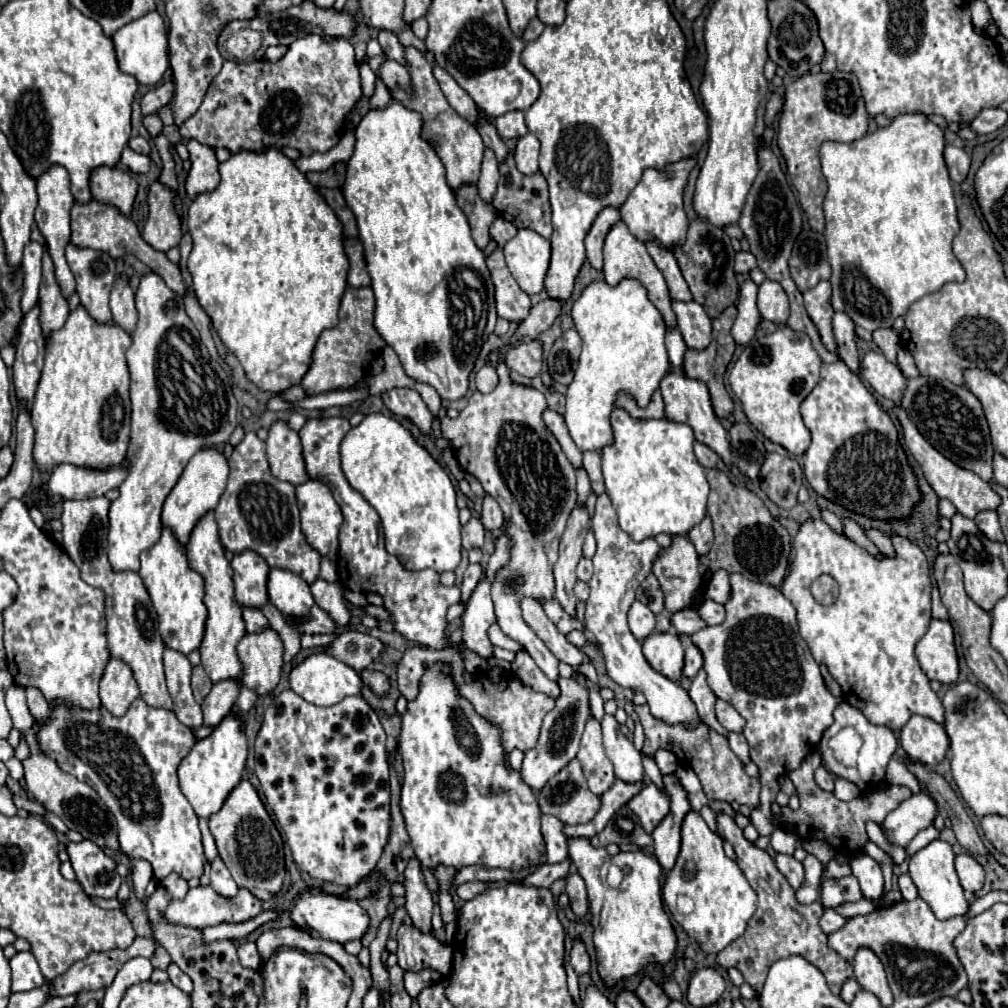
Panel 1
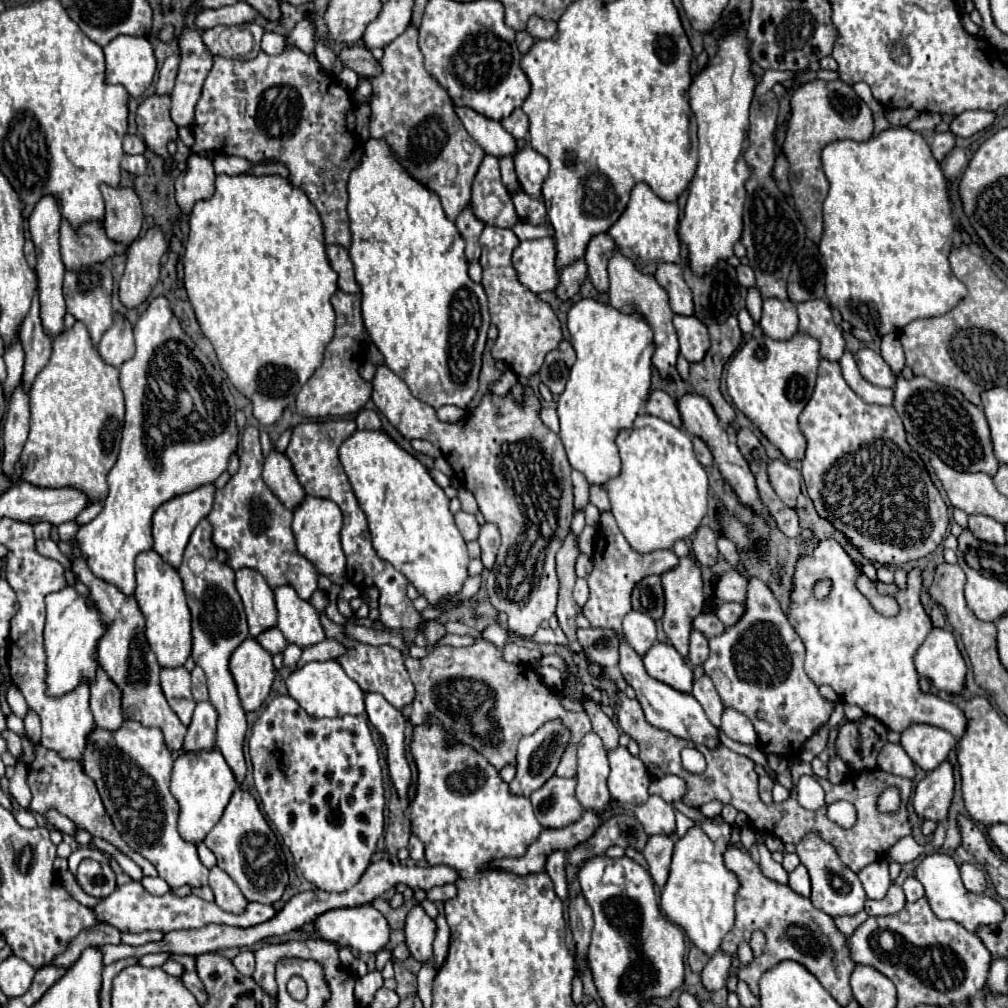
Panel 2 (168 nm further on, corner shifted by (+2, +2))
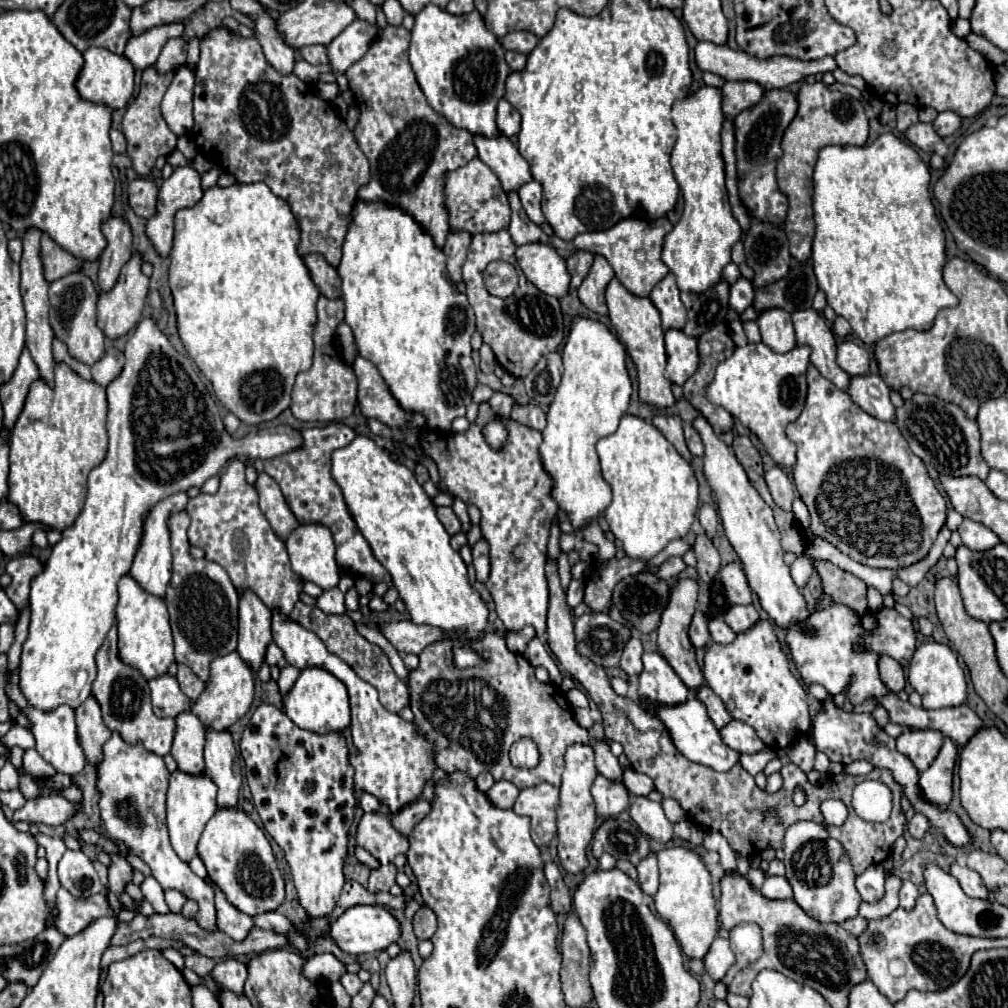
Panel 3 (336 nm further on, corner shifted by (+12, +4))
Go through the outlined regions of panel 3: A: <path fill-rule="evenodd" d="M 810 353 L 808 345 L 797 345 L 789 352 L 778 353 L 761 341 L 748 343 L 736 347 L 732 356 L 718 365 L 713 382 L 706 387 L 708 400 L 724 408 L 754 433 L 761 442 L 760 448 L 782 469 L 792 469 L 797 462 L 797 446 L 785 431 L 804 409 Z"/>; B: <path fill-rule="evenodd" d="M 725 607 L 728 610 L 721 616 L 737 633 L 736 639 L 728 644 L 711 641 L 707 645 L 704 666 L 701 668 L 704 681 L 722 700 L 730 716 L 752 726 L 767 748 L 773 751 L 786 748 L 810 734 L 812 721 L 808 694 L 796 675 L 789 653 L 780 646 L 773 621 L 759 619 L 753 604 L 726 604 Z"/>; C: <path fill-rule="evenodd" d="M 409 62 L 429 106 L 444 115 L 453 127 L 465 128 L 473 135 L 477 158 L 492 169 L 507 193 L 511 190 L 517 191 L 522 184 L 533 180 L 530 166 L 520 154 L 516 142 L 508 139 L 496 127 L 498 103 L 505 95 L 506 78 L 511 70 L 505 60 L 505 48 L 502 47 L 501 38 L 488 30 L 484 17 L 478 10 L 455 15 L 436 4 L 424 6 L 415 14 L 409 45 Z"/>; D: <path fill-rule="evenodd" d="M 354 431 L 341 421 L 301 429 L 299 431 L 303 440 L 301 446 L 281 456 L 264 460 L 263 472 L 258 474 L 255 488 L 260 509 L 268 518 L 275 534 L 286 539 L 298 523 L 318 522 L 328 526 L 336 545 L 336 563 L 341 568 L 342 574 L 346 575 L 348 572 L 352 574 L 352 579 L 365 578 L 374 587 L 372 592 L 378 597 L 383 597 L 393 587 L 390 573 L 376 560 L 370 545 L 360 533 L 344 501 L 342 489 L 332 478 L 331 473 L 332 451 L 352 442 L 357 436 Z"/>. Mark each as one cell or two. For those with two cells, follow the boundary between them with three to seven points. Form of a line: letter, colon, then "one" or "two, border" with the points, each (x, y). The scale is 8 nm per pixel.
A: one
B: two, border (758, 618), (747, 630), (737, 633)
C: two, border (500, 134), (488, 136), (475, 133), (473, 135)
D: two, border (263, 471), (279, 485), (281, 493), (299, 522)

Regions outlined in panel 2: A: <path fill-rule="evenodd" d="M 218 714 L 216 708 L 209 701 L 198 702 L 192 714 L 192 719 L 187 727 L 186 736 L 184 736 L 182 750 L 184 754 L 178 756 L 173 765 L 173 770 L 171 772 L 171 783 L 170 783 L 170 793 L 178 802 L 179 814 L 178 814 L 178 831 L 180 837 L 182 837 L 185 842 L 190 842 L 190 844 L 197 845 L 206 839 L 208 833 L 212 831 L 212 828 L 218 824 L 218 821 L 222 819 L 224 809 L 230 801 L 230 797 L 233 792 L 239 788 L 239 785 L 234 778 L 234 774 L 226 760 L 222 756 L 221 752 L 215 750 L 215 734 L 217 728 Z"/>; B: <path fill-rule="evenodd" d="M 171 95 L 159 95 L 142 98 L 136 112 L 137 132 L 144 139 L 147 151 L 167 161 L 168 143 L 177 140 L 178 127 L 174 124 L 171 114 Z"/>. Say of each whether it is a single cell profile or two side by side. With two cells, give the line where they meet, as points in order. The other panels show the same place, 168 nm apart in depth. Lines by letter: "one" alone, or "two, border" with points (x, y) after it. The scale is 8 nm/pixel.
A: two, border (214, 750), (199, 751), (184, 754)
B: one

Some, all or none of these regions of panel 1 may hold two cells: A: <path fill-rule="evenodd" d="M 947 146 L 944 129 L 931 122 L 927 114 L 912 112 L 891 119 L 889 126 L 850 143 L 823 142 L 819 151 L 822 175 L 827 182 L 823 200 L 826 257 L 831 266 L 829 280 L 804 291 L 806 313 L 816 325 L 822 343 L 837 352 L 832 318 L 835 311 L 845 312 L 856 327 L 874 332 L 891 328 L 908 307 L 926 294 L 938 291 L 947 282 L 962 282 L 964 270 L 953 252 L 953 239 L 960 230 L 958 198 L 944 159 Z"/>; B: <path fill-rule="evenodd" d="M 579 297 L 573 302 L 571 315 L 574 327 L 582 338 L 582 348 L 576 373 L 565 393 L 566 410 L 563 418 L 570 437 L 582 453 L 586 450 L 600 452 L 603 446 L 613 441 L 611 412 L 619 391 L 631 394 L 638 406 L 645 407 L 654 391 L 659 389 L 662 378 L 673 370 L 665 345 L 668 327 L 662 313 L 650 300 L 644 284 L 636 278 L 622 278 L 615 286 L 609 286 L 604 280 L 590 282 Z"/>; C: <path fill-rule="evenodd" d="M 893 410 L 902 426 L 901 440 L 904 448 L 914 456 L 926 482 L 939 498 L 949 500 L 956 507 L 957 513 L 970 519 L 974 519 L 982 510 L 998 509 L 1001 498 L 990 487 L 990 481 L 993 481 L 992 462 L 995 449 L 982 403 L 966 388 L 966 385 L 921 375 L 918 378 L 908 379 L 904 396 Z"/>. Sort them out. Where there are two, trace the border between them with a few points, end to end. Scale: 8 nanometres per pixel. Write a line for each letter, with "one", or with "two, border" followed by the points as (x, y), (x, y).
A: two, border (829, 280), (831, 286), (830, 303), (834, 311)
B: one
C: two, border (899, 405), (915, 427), (943, 455), (961, 467), (977, 473), (989, 483)

